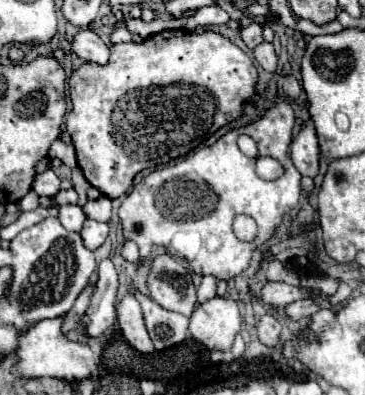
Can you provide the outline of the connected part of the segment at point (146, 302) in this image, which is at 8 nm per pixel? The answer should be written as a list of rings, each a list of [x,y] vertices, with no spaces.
[[[137,295],[141,309],[143,309],[143,319],[145,327],[151,335],[151,341],[157,351],[173,347],[181,343],[187,337],[189,329],[189,319],[181,313],[173,313],[163,309],[159,303],[155,303],[151,297]]]

